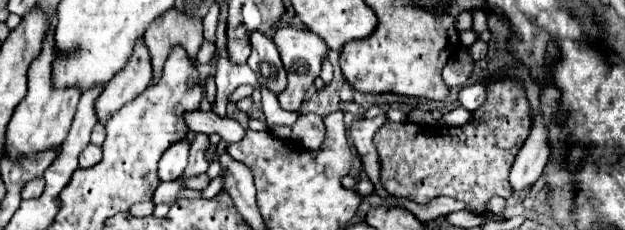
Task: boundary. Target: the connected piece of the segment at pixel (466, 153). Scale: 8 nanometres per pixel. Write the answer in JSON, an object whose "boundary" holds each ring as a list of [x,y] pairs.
{"boundary":[[[482,80],[486,86],[486,100],[484,104],[472,114],[472,120],[460,128],[438,128],[438,126],[422,126],[412,122],[386,122],[374,134],[373,142],[380,156],[380,180],[384,188],[392,196],[410,198],[418,204],[428,204],[436,196],[450,196],[456,198],[476,214],[486,212],[486,204],[492,196],[510,198],[512,190],[508,184],[510,166],[522,148],[526,136],[530,134],[530,106],[524,100],[524,92],[512,80]]]}

